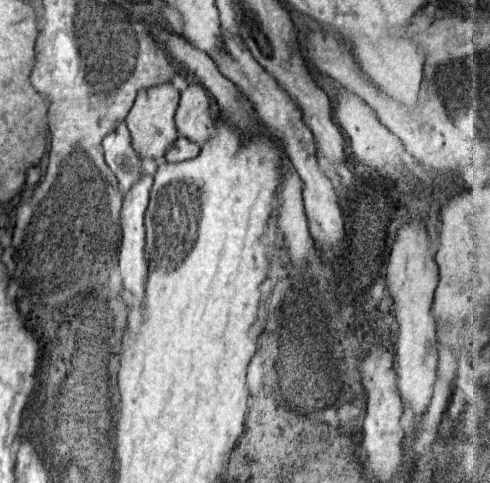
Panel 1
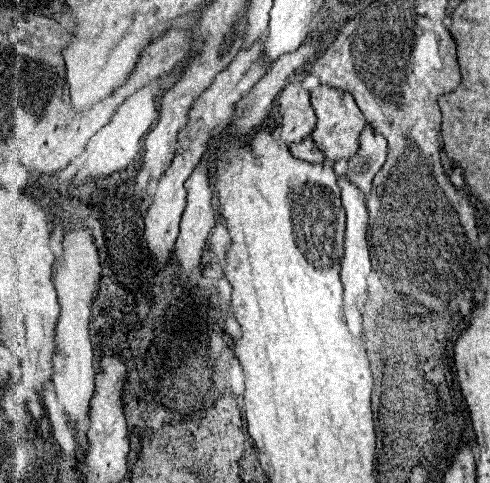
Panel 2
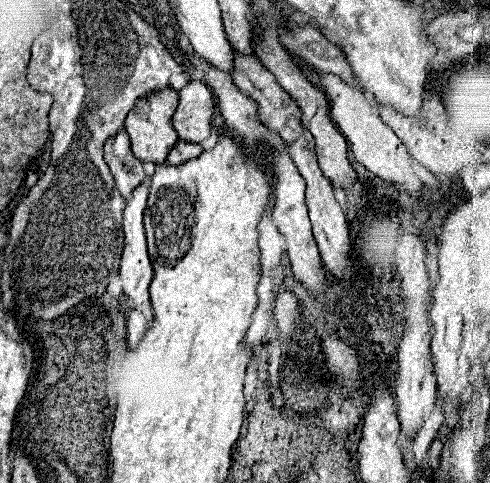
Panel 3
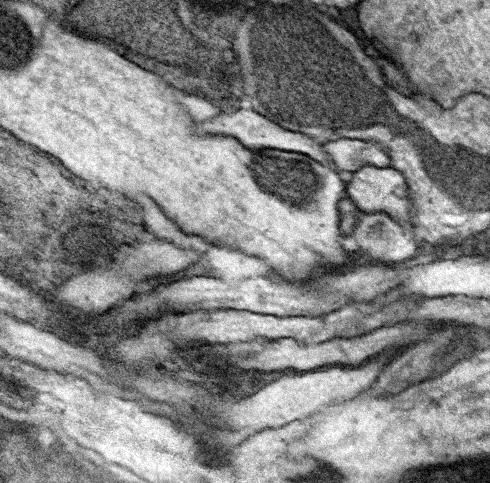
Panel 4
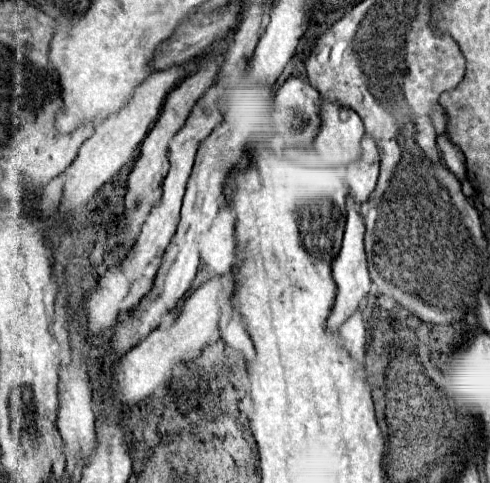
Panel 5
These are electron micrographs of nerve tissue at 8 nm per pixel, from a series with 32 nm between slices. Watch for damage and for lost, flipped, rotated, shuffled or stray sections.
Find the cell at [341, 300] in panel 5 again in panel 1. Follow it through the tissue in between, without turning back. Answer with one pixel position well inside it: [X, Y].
[133, 266]

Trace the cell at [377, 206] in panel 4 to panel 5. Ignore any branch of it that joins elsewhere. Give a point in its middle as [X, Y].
[338, 144]

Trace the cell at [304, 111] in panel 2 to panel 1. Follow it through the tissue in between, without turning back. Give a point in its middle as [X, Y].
[190, 115]

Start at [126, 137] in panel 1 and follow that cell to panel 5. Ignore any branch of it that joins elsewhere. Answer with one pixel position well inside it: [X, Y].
[361, 176]

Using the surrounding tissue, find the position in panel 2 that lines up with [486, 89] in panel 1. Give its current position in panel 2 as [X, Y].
[3, 89]

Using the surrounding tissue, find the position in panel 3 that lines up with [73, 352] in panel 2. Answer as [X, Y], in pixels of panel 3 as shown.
[416, 352]

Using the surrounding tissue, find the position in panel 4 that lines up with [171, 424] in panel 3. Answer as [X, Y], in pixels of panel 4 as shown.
[99, 109]

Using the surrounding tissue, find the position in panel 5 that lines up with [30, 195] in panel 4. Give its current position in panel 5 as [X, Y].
[214, 460]

